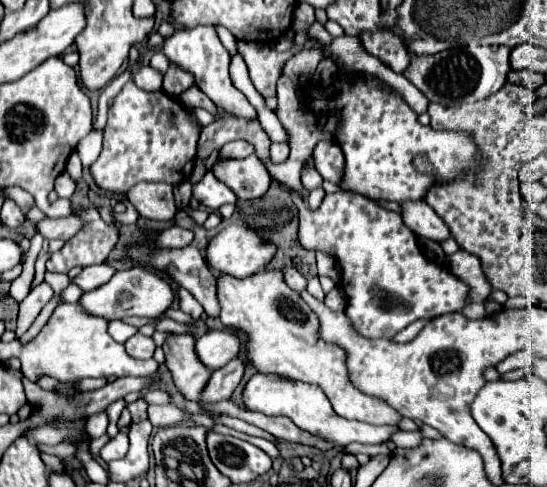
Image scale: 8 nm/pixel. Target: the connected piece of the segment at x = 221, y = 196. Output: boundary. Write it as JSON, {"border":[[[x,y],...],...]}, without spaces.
{"border":[[[211,171],[193,187],[193,197],[201,201],[201,205],[209,209],[219,209],[225,203],[235,203],[237,195],[223,185]]]}

